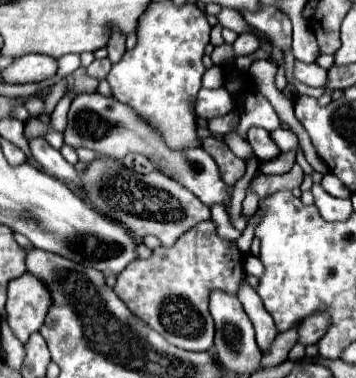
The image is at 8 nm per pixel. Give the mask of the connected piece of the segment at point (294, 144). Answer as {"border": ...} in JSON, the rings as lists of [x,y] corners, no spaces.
{"border":[[[278,128],[272,132],[272,138],[276,138],[276,144],[282,152],[296,152],[298,150],[298,136],[292,132],[292,130],[284,130],[284,128]]]}

